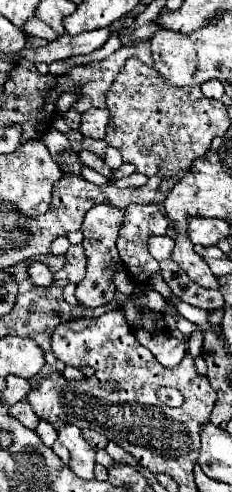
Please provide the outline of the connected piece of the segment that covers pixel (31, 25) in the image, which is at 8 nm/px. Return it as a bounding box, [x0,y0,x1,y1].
[22,17,58,41]

